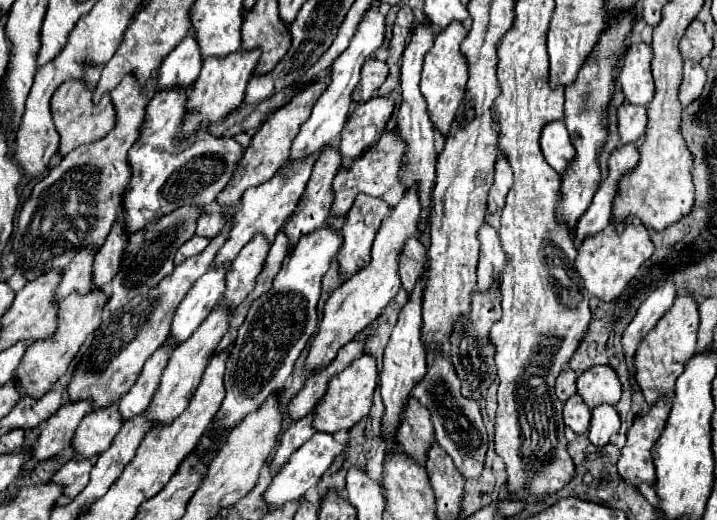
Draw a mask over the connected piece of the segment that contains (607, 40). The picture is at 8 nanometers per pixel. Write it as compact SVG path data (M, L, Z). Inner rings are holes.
M620 14L620 18L610 22L610 28L606 28L600 36L600 42L592 50L592 56L584 62L580 68L580 74L572 86L566 86L566 104L564 104L564 122L570 132L572 146L576 150L576 162L568 166L568 170L562 174L560 180L560 218L566 222L572 232L576 228L576 222L580 216L588 210L596 188L600 184L600 168L598 168L598 144L604 144L608 138L608 102L612 98L610 86L614 84L616 74L616 60L620 50L624 48L624 40L630 34L634 26L632 14Z

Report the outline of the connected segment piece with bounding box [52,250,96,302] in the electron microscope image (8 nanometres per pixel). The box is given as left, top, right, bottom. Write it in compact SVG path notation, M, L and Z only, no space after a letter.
M80 250L72 262L70 268L64 270L62 280L54 292L52 302L64 300L68 294L78 292L78 294L88 294L92 290L92 262L94 262L96 250Z

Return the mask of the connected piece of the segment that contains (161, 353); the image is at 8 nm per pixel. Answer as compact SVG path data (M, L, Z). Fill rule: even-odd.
M166 344L166 346L160 346L160 350L156 350L156 354L152 354L148 358L148 362L144 364L136 384L128 390L128 394L124 394L124 398L120 398L118 410L120 410L122 420L130 420L134 416L140 416L148 408L148 404L150 404L150 400L152 400L152 396L158 388L160 374L164 370L172 350L174 348Z

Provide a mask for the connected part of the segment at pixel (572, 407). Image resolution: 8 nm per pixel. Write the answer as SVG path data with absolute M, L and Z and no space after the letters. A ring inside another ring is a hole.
M574 394L564 404L564 422L570 426L576 434L584 434L590 428L590 408L582 402L578 394Z

